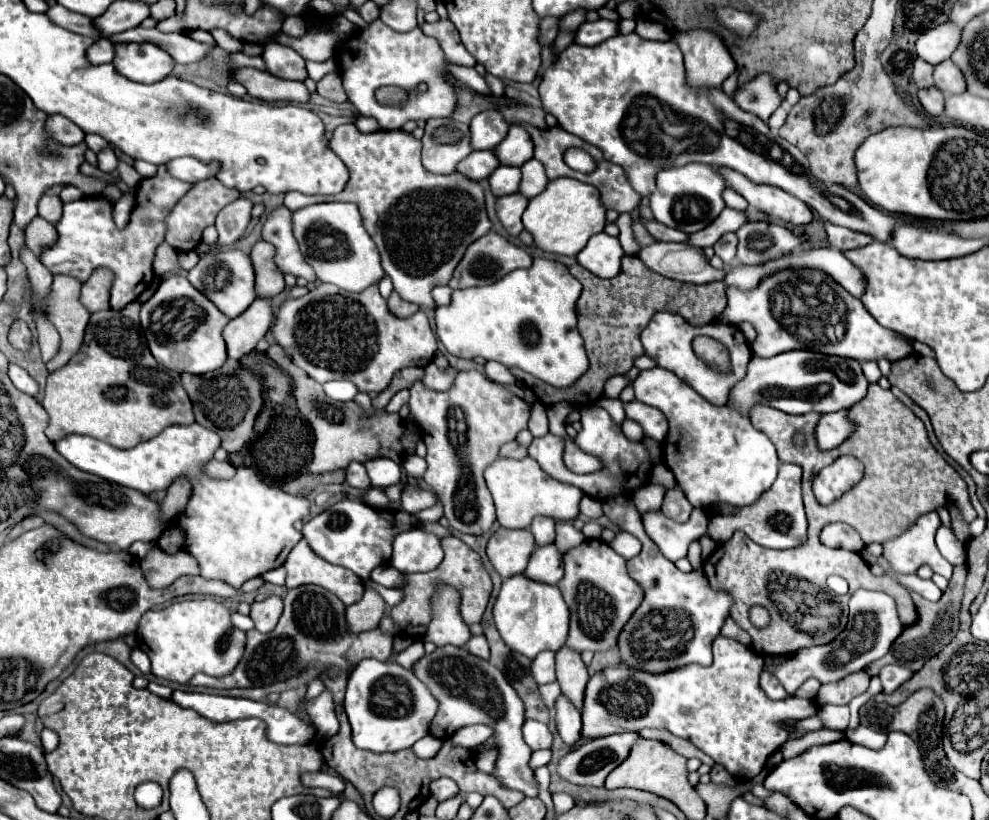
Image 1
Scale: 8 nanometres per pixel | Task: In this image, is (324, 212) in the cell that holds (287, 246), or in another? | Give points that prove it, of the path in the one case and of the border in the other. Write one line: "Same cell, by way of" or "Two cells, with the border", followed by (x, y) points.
Two cells, with the border (293, 212), (292, 232), (305, 261), (315, 272), (316, 283)

